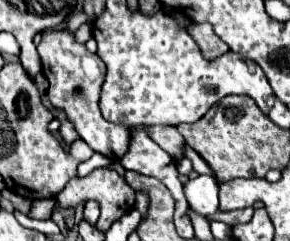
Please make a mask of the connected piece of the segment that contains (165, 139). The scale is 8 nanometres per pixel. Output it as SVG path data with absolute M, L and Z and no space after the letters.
M154 125L148 128L149 136L176 161L181 160L183 156L182 146L184 138L178 134L174 126Z

